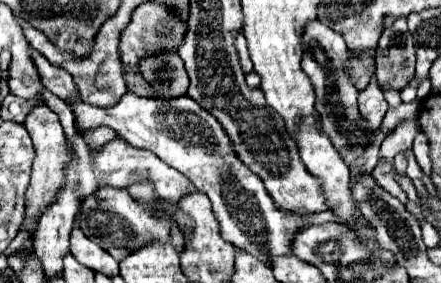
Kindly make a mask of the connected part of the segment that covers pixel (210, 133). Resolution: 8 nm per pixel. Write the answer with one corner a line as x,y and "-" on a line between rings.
126,93
120,103
110,109
98,109
82,101
74,101
72,109
76,115
78,131
94,129
100,125
112,127
130,145
156,153
170,167
186,175
196,185
196,189
208,195
208,199
212,201
214,215
220,221
222,239
268,265
272,265
270,257
290,253
290,241
294,241
294,233
298,233
302,225
322,225
328,221
338,221
338,217
334,217
334,213
330,211
310,217
298,217
286,215
282,209
278,209
266,193
260,177
254,175
234,153
230,137
226,135
222,125
214,121
214,117
188,95
162,101

